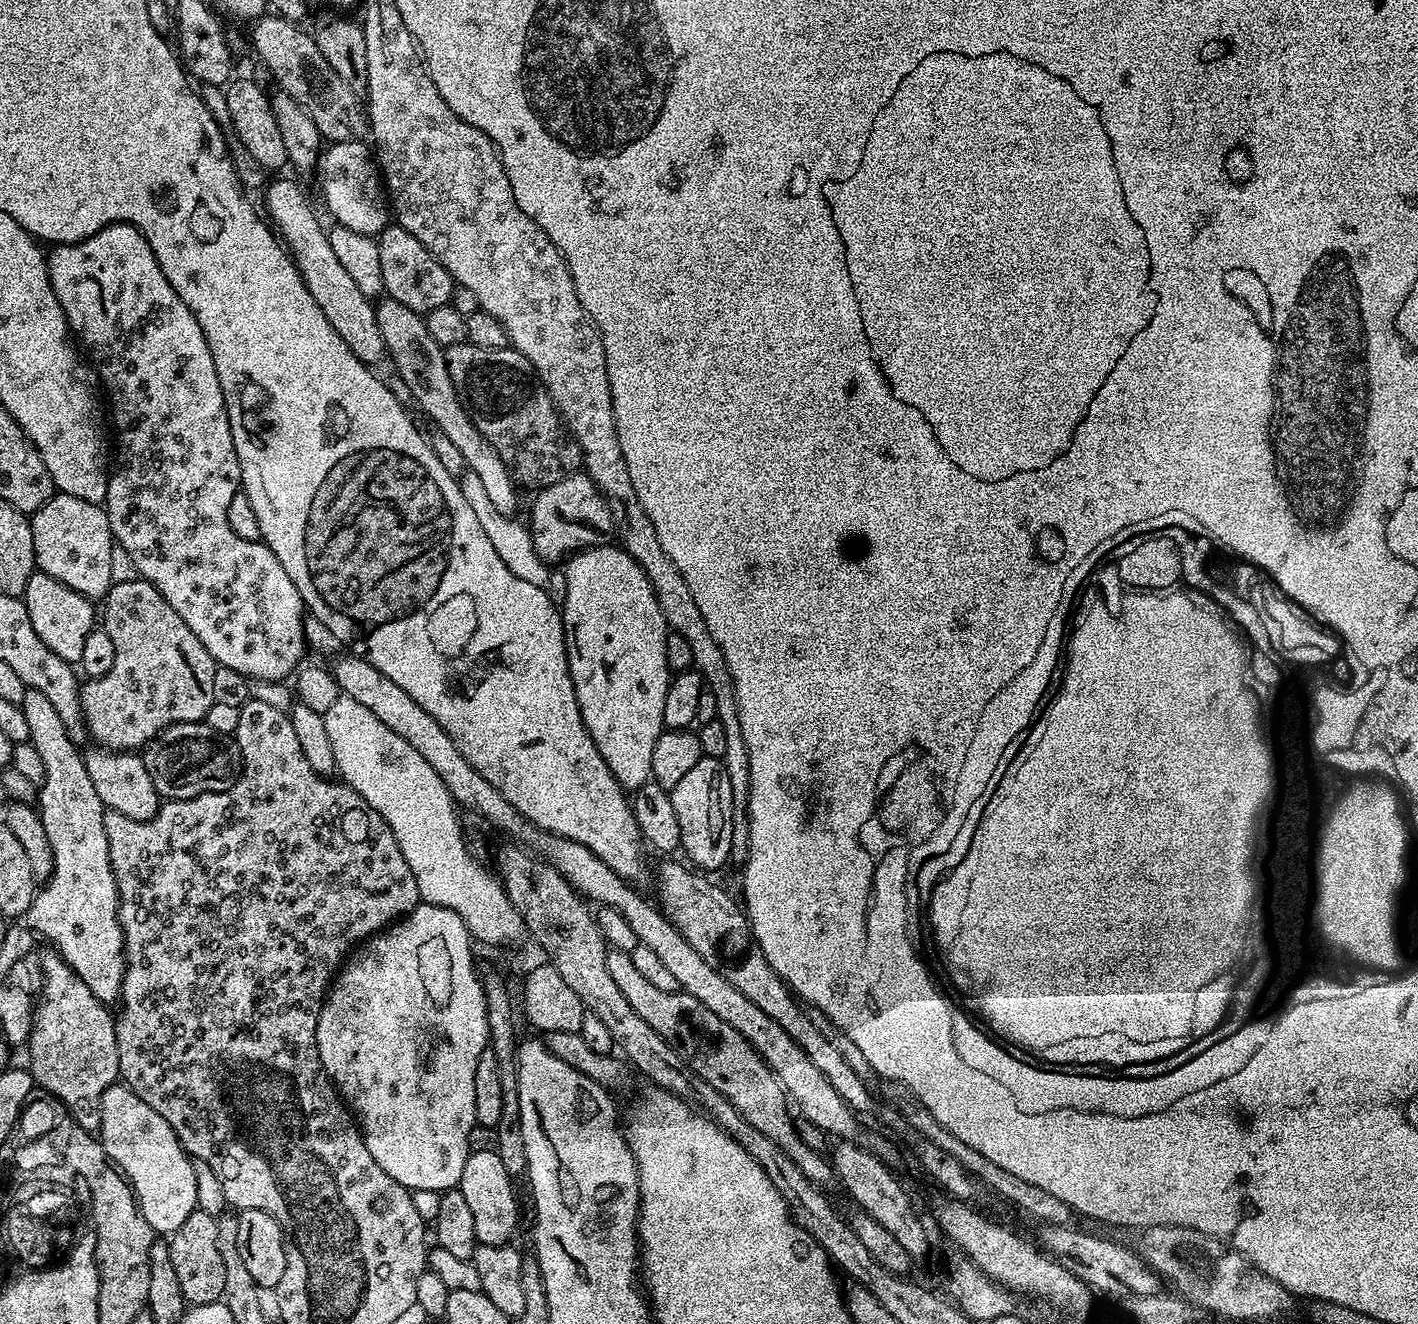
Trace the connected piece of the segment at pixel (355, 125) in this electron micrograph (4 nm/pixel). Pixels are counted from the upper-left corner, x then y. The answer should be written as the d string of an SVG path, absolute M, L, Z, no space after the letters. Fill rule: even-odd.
M265 14L253 23L252 44L268 68L281 91L284 91L310 115L318 127L323 141L340 143L363 139L368 132L367 113L359 93L331 69L322 52L318 49L315 37L291 20L275 14Z

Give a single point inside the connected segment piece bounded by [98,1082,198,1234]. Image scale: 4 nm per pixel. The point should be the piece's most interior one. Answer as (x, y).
(136, 1138)

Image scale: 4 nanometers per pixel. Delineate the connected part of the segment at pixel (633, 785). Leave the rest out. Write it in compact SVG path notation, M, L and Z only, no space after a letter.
M619 546L586 548L575 553L564 566L564 604L562 600L564 641L566 642L566 654L568 655L568 672L572 675L572 681L574 682L582 722L586 726L590 738L594 738L594 746L598 746L598 754L602 754L606 766L610 766L610 774L614 774L614 778L621 788L635 790L650 780L652 774L650 758L654 755L654 742L658 742L660 733L665 731L662 709L666 702L666 690L670 679L670 669L666 662L666 642L670 635L670 629L666 618L662 614L662 606L658 606L658 598L650 586L650 578L646 578L642 566L638 566L638 562L634 562L634 558L630 558L630 554L626 554L623 548Z

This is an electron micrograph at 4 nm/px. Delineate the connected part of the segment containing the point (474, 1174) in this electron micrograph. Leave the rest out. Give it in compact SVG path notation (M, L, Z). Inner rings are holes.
M496 1150L469 1151L466 1166L462 1166L459 1190L466 1197L474 1217L474 1234L477 1245L502 1246L512 1244L516 1223L520 1220L520 1208L516 1205L516 1192L512 1189L514 1178L502 1164Z

